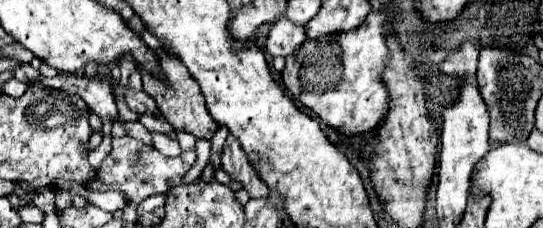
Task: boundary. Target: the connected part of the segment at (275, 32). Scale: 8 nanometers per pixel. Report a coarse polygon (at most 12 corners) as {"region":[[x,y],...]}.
{"region":[[286,16],[268,32],[266,50],[288,56],[304,42],[306,26]]}

